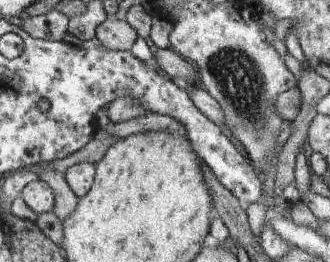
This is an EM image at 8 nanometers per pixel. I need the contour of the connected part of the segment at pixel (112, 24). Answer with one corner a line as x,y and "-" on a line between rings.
106,19
96,28
95,37
104,48
113,51
130,51
138,36
126,21

